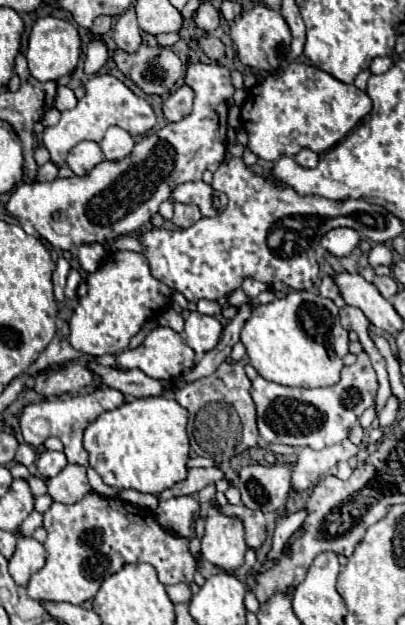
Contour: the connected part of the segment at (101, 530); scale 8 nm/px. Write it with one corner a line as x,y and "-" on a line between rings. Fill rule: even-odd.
87,493
81,501
63,505
63,503
53,503
51,509
45,513
45,549
47,549
47,563
41,571
37,571
31,577
31,583
27,587
27,593
35,601
59,601
59,603
71,603
71,605
81,605
83,601
91,599
101,583
123,569
127,563
149,563
155,567
159,581
163,585
173,585
173,583
191,583
193,573
197,569
197,563
189,551
189,539
177,537
171,531
163,529
157,519
151,515
153,511
147,509
137,509
131,507
129,503
123,503
121,499
115,497
101,497
97,493

